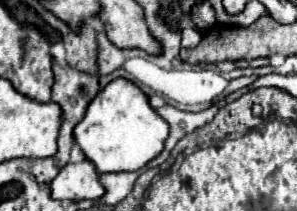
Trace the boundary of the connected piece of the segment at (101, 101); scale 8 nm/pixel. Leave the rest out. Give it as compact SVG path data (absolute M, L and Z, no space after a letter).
M116 78L90 102L84 118L74 128L74 140L84 150L86 160L94 164L96 172L132 172L144 168L144 164L162 152L168 130L168 122L154 112L146 94L134 82Z

